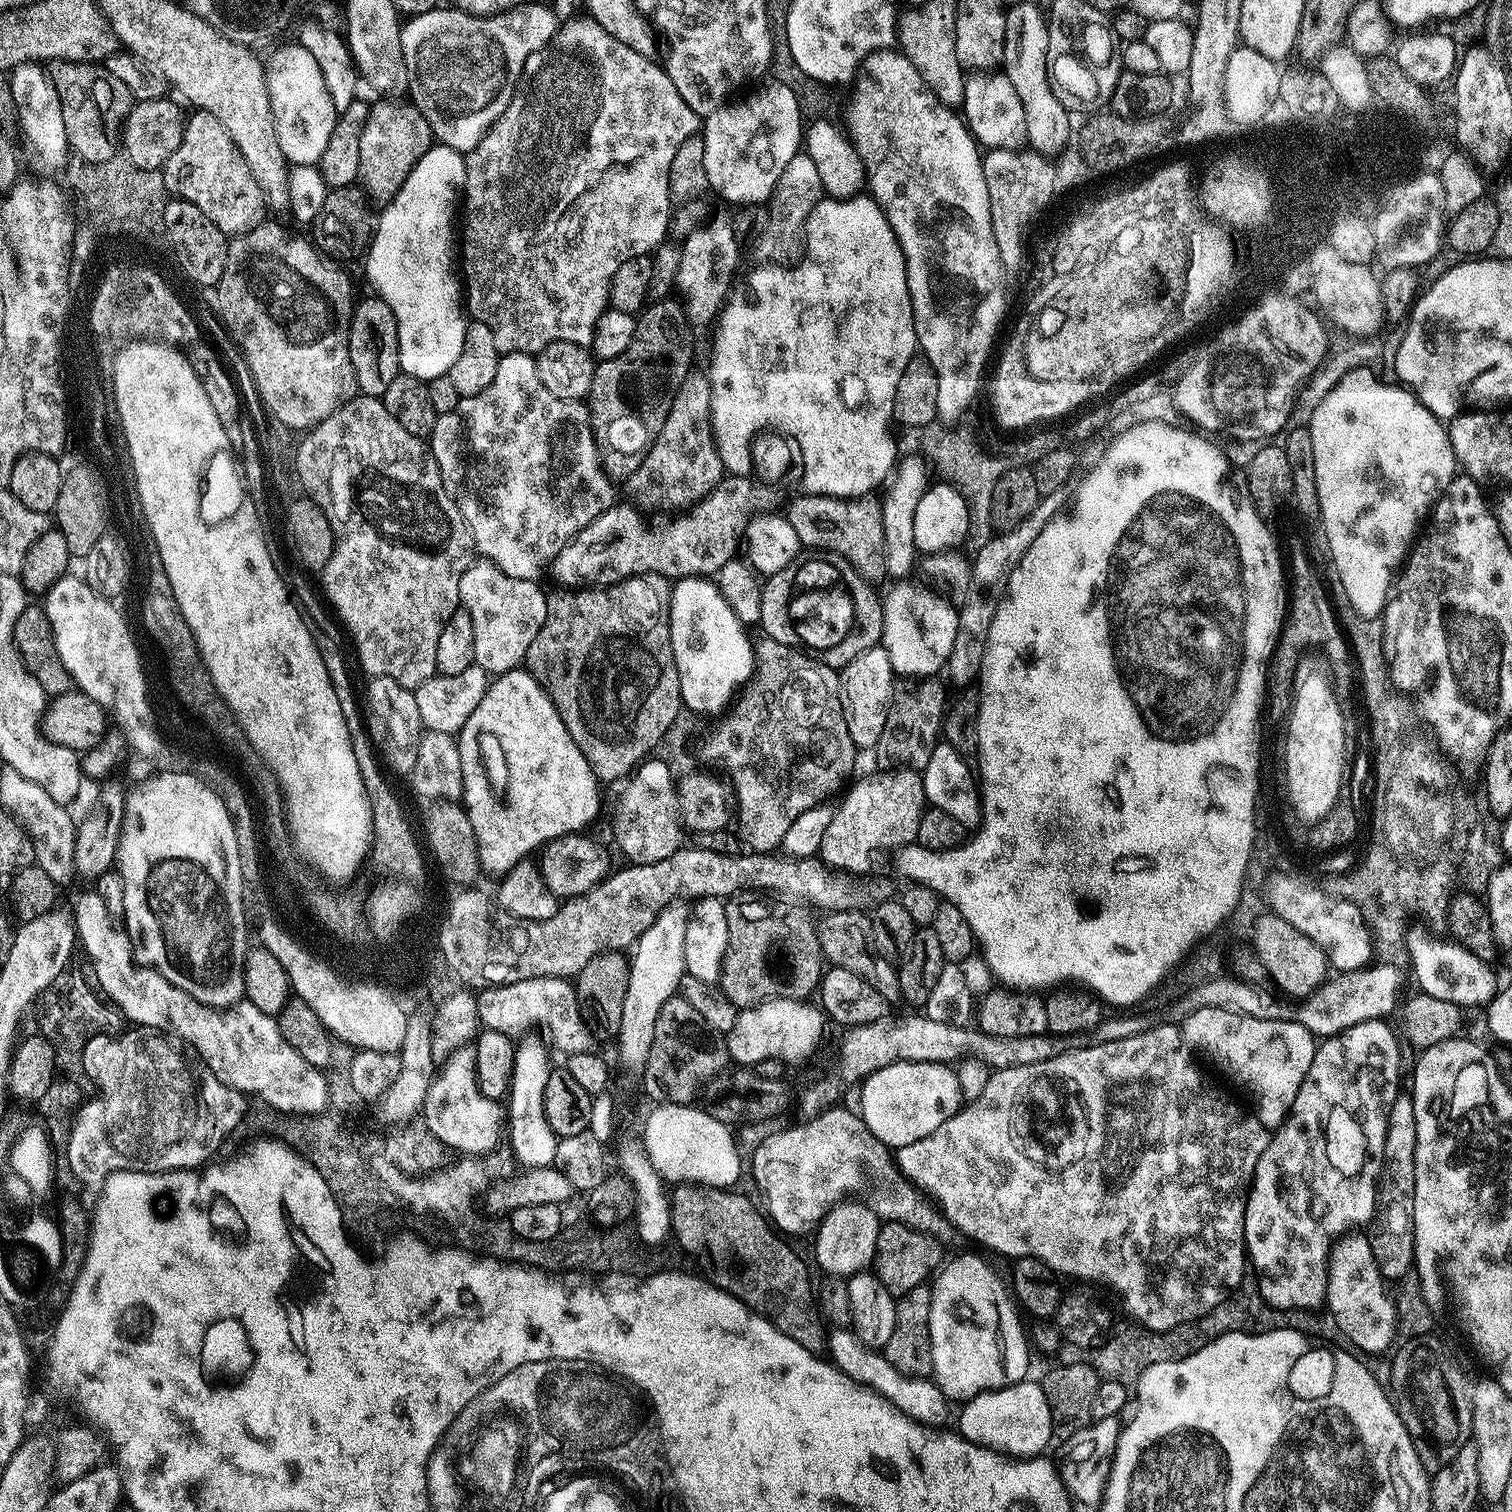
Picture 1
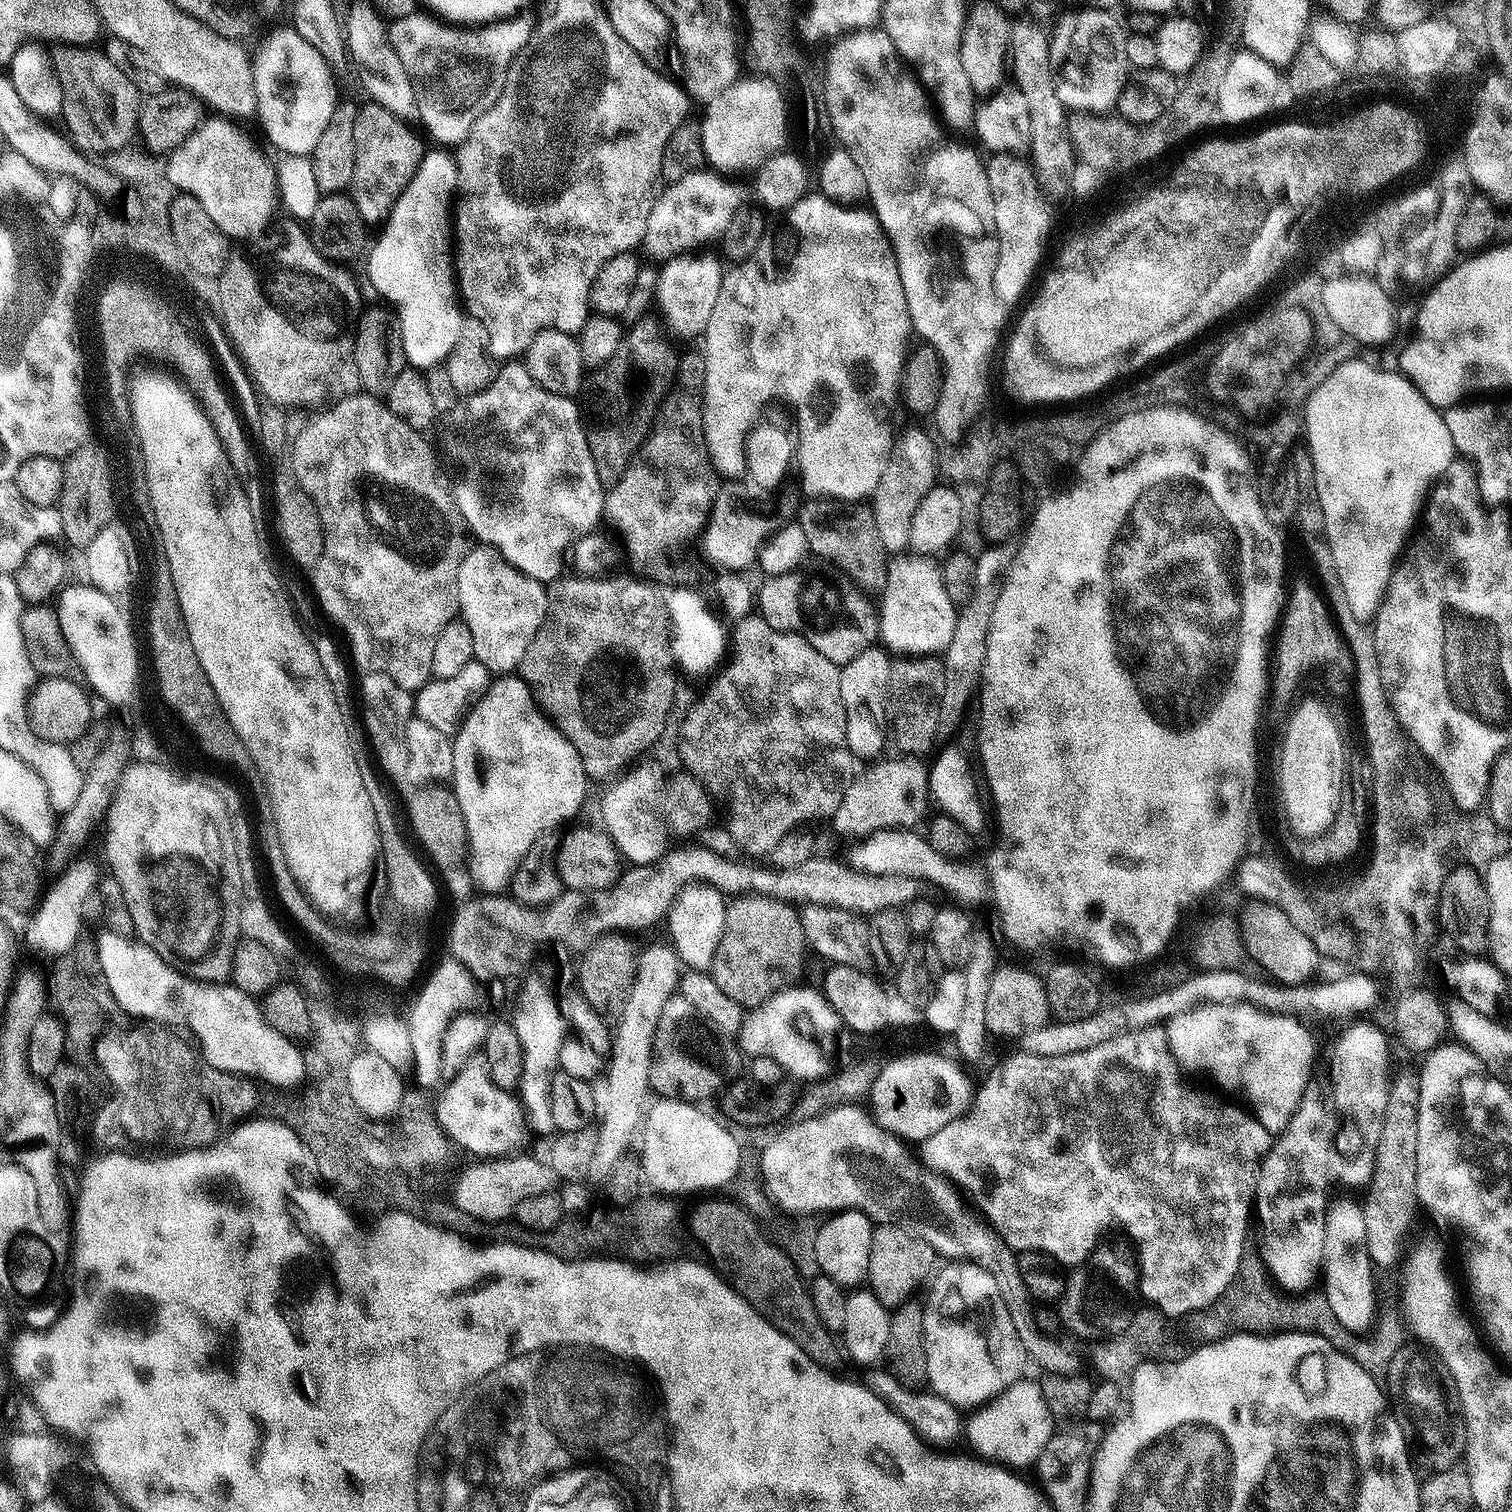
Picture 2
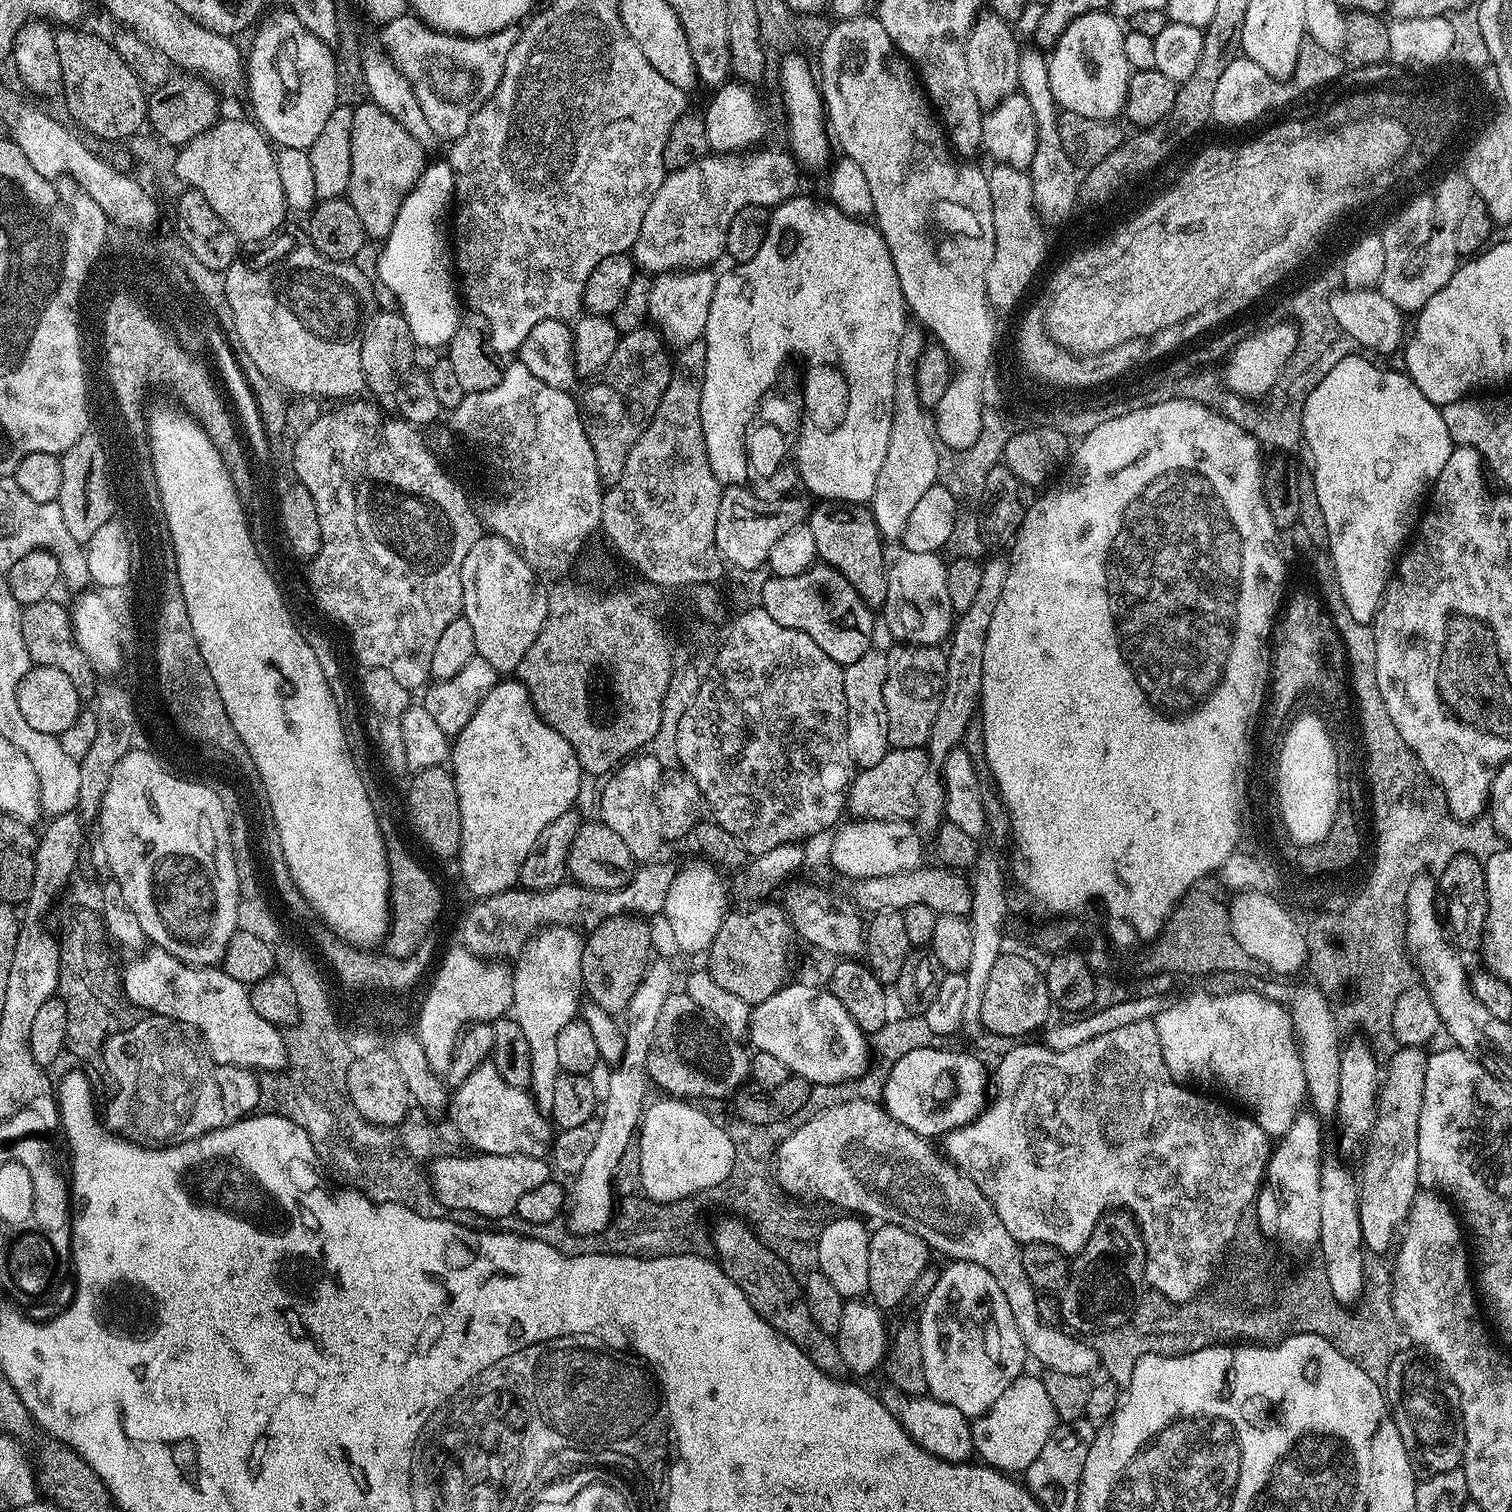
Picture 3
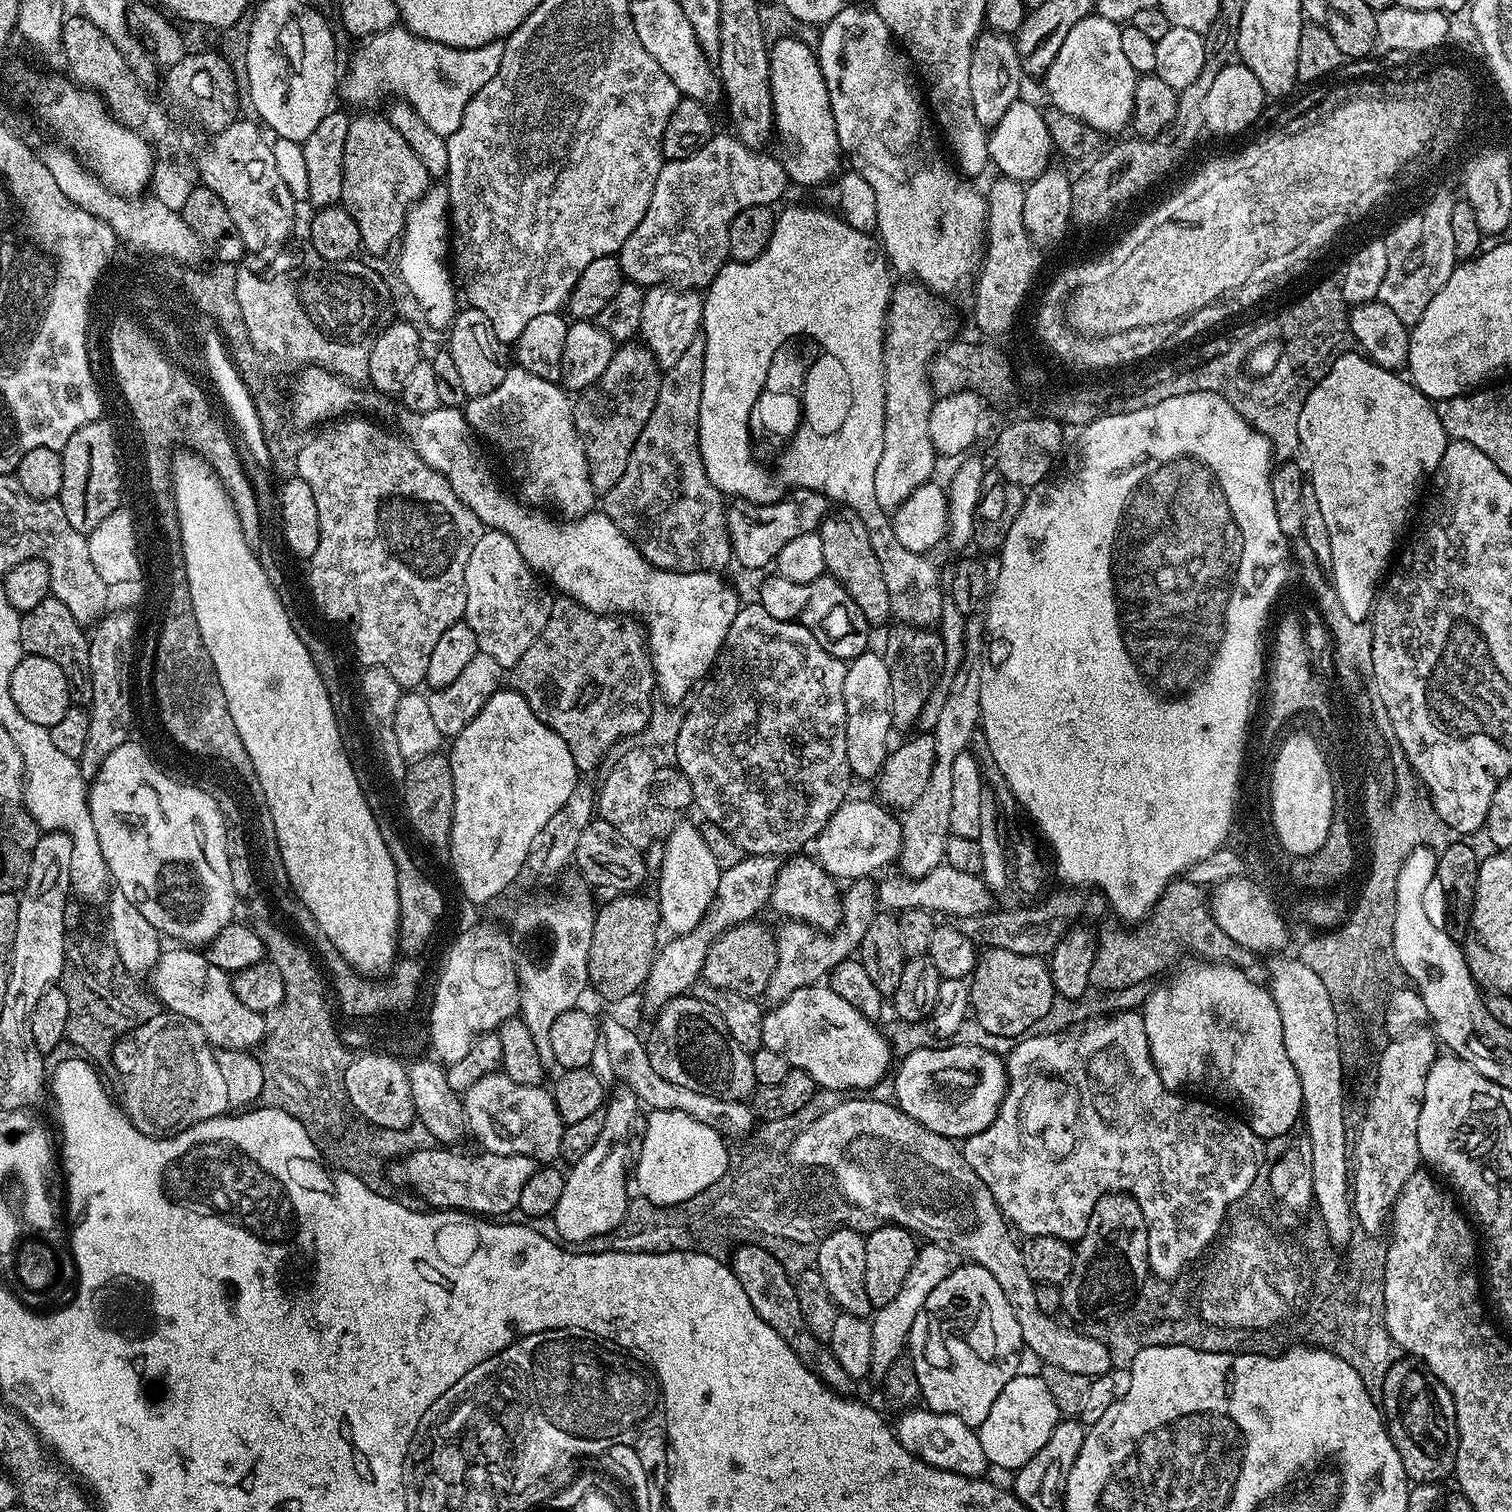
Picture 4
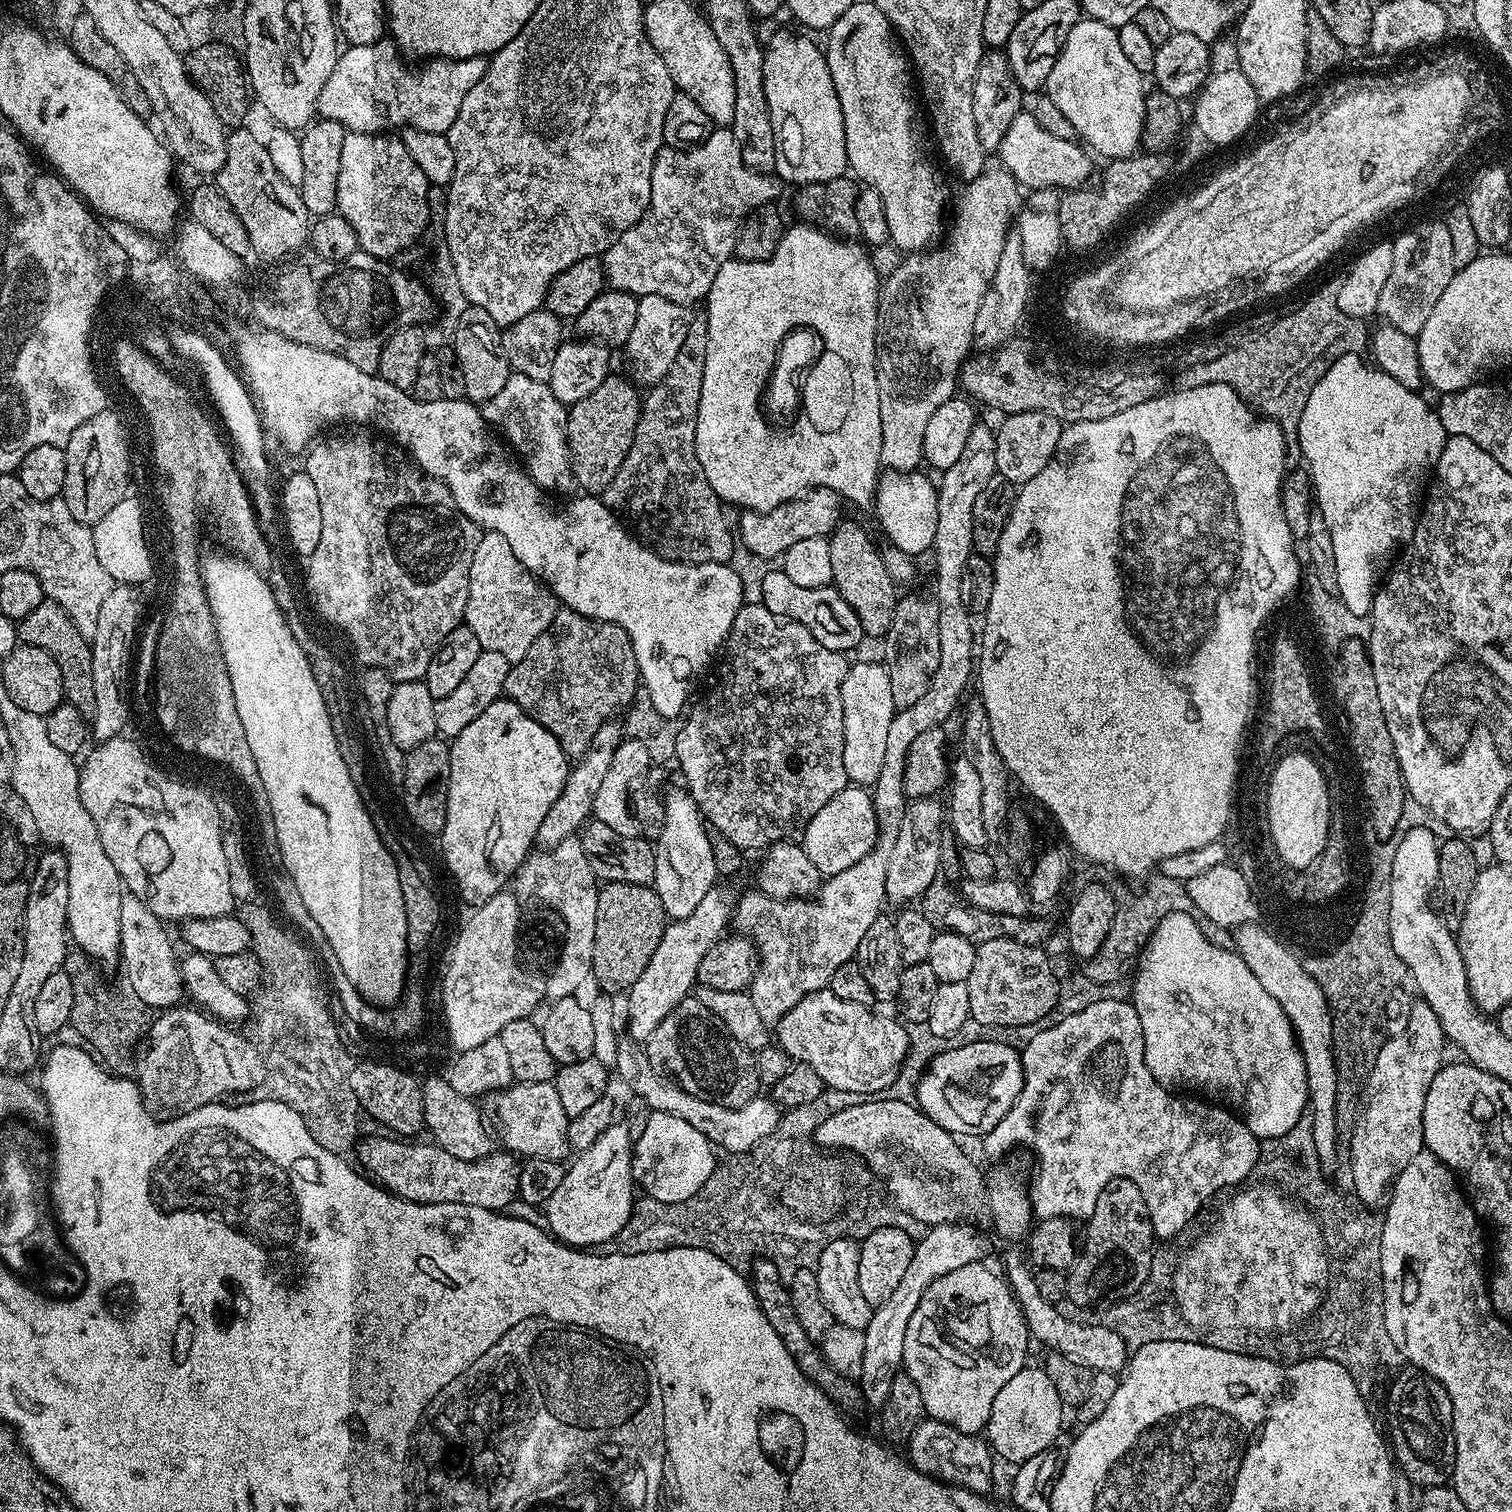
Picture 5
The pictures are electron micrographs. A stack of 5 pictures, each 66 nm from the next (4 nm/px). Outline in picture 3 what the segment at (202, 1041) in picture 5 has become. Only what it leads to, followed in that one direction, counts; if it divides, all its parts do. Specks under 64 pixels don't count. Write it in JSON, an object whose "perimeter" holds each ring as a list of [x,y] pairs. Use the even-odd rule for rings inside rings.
{"perimeter":[[[153,1014],[145,1015],[137,1024],[130,1026],[124,1032],[114,1034],[104,1044],[102,1053],[103,1067],[108,1067],[108,1072],[112,1075],[112,1080],[116,1083],[116,1097],[108,1104],[108,1120],[106,1116],[106,1124],[111,1131],[121,1135],[125,1140],[132,1141],[133,1144],[143,1144],[154,1148],[171,1148],[174,1144],[181,1144],[187,1140],[198,1138],[207,1132],[213,1132],[219,1128],[224,1128],[227,1124],[233,1124],[235,1120],[243,1120],[249,1114],[257,1111],[260,1102],[260,1081],[257,1073],[251,1068],[236,1068],[232,1064],[213,1063],[206,1055],[205,1049],[202,1047],[201,1041],[198,1039],[195,1031],[189,1030],[183,1024],[169,1017],[158,1016]]]}

